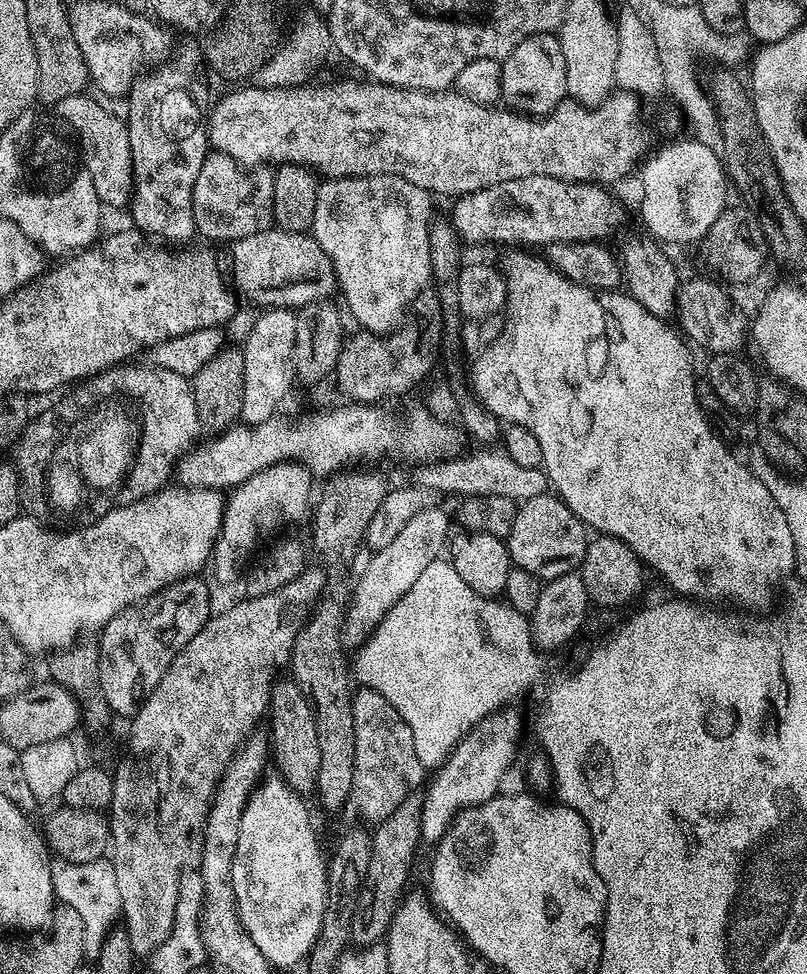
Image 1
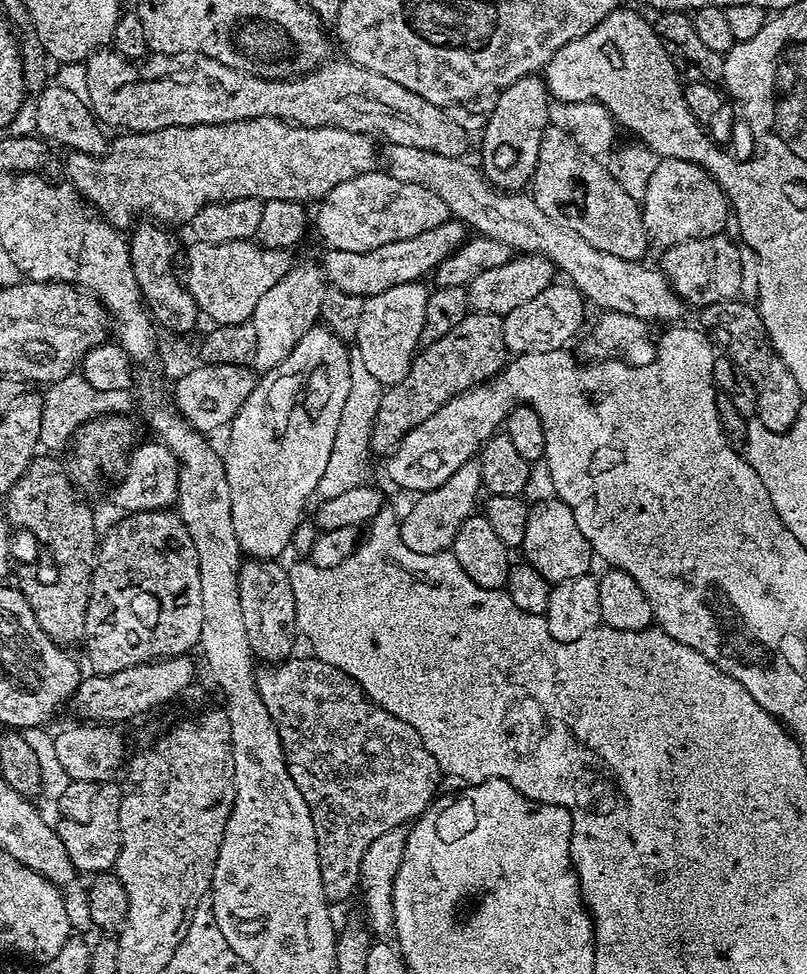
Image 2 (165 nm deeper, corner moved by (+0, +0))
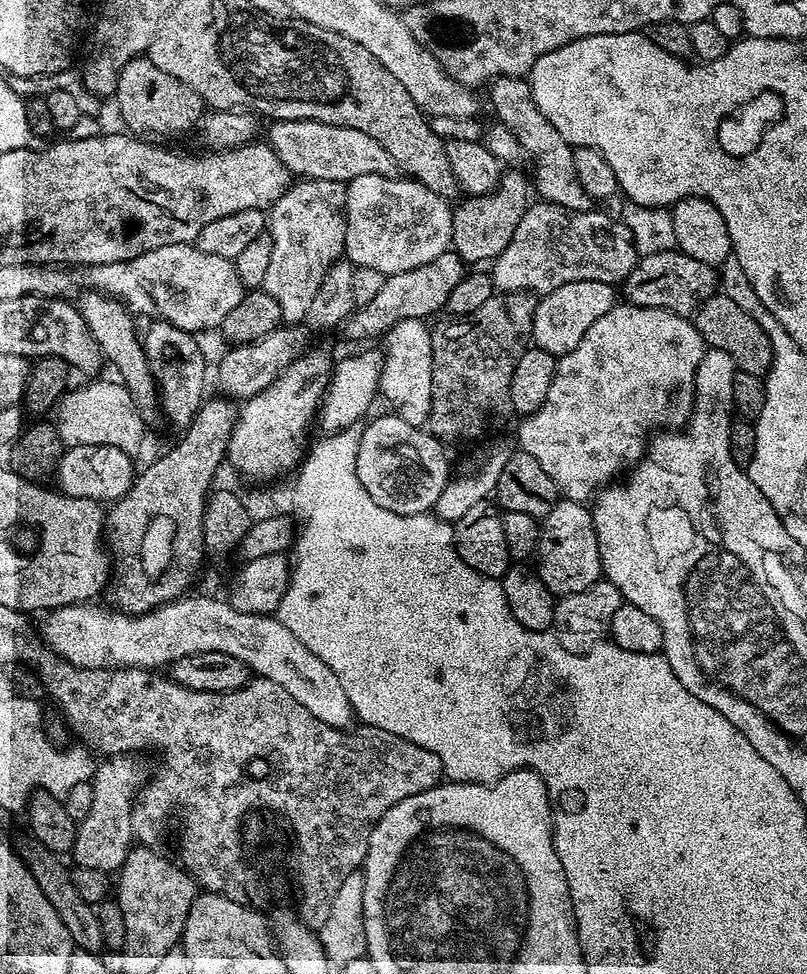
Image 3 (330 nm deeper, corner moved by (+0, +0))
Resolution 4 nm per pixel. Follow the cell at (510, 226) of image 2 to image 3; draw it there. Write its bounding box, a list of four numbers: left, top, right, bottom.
[266,120,397,185]

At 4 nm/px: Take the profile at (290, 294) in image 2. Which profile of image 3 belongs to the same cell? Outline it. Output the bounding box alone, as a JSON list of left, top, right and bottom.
[262,178,348,324]

